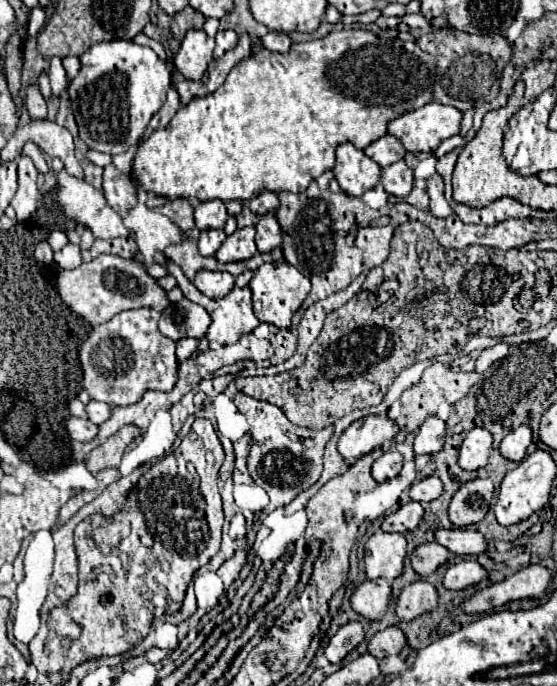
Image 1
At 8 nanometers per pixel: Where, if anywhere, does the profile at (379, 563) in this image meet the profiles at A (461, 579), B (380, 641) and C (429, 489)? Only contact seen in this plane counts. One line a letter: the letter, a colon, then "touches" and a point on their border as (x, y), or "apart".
A: apart
B: apart
C: apart

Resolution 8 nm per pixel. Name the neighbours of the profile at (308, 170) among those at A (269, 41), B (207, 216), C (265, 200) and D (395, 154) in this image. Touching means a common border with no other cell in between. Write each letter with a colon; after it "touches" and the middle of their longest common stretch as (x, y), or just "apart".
A: touches (276, 51)
B: touches (211, 199)
C: touches (263, 190)
D: touches (375, 140)

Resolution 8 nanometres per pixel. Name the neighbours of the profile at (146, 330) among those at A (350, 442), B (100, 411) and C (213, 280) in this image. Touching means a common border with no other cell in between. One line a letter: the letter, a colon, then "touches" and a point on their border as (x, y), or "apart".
A: apart
B: touches (102, 402)
C: apart

